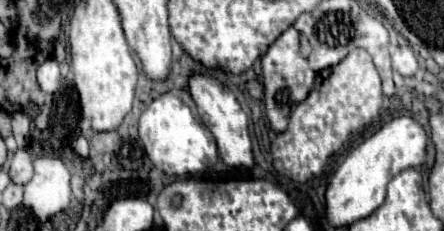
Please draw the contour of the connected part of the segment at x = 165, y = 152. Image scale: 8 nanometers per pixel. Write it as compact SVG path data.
M168 91L154 99L152 105L142 113L138 131L146 155L166 175L196 175L206 169L212 169L218 161L216 141L208 127L200 121L196 103L192 101L188 91Z

